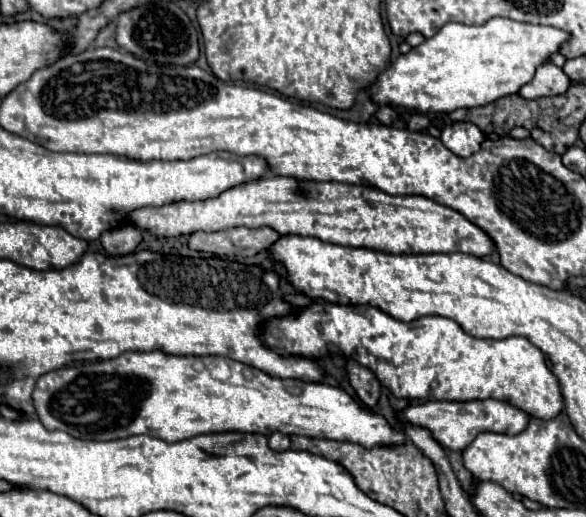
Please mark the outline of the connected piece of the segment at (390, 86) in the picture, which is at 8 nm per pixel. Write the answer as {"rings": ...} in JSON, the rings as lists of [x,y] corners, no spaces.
{"rings":[[[494,17],[484,25],[462,25],[462,23],[446,23],[434,37],[426,39],[422,45],[414,47],[408,55],[400,55],[396,63],[392,63],[384,73],[380,73],[378,81],[368,89],[378,103],[392,103],[402,105],[408,109],[416,109],[420,113],[438,113],[438,111],[454,111],[460,107],[478,107],[488,105],[500,97],[508,97],[520,91],[522,85],[530,83],[534,71],[544,61],[550,61],[554,53],[570,39],[570,33],[544,27],[544,25],[530,25],[520,21],[510,21],[504,17]]]}

